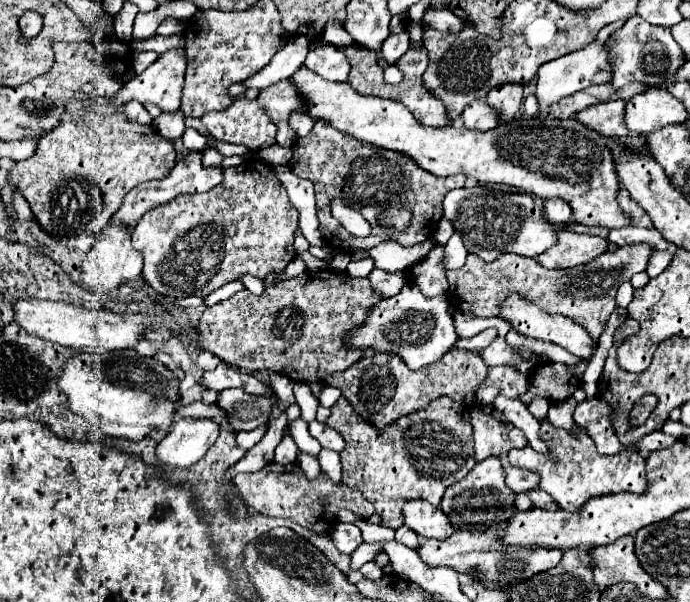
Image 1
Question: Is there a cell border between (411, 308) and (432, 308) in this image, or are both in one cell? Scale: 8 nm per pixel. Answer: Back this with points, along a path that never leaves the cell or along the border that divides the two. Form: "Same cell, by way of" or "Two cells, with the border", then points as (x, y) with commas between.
Same cell, by way of (421, 305)

